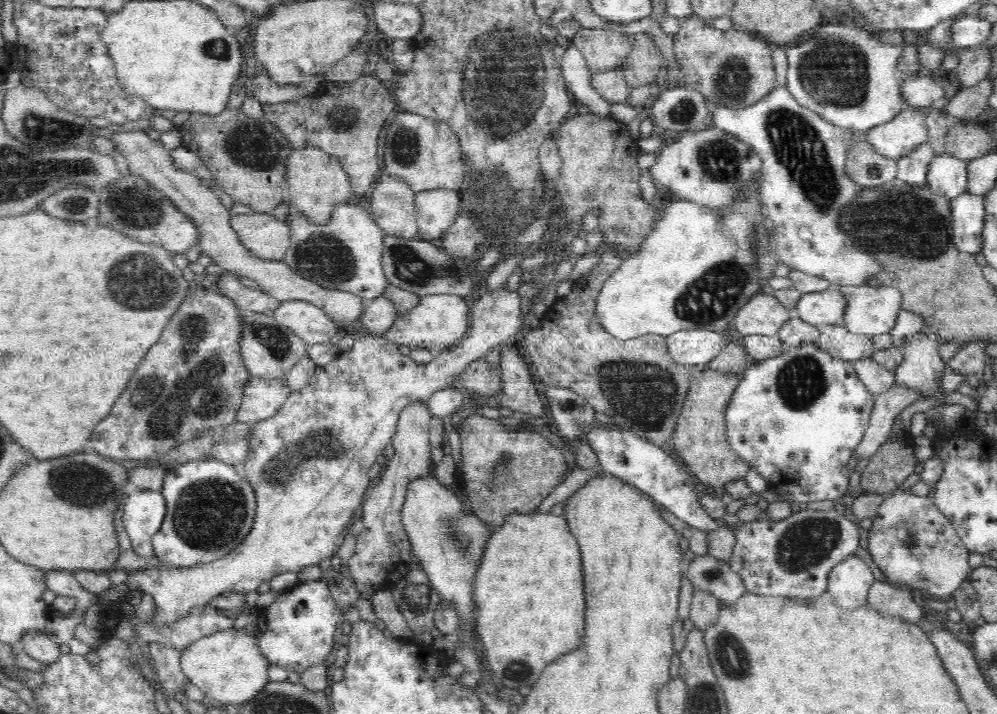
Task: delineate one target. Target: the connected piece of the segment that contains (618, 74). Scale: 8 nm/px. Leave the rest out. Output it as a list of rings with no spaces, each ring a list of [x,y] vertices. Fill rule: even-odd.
[[[620,67],[600,73],[592,73],[590,85],[598,91],[601,98],[604,98],[610,104],[626,104],[630,92],[632,92],[632,87],[626,84],[624,73]]]

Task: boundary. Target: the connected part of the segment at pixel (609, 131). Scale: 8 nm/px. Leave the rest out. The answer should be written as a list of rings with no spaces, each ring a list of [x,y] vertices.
[[[593,113],[577,114],[561,123],[555,141],[563,162],[556,180],[556,194],[567,224],[578,222],[588,212],[595,212],[599,218],[597,230],[603,234],[606,247],[621,255],[640,251],[662,210],[656,211],[643,199],[637,163],[642,151],[627,125]]]

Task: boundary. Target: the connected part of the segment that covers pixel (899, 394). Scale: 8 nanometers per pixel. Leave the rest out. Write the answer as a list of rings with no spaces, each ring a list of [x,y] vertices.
[[[898,383],[877,395],[869,424],[861,444],[855,450],[854,457],[857,456],[860,461],[876,454],[890,436],[896,416],[916,400],[920,400],[920,393]]]

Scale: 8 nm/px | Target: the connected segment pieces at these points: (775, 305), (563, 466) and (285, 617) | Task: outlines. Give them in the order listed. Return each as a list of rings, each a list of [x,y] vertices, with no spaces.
[[[766,289],[756,293],[740,308],[734,319],[734,326],[742,337],[749,334],[772,336],[792,317],[793,310],[786,308]]]
[[[470,415],[460,422],[457,429],[462,442],[462,467],[458,469],[458,481],[464,483],[464,491],[472,504],[472,511],[488,529],[497,530],[504,525],[506,516],[513,512],[533,513],[539,504],[566,478],[569,467],[561,450],[534,429],[528,427],[515,431],[506,430],[498,419]]]
[[[321,579],[299,582],[290,590],[280,593],[278,600],[267,608],[267,613],[255,622],[258,624],[259,648],[271,664],[301,675],[313,664],[324,663],[337,647],[334,632],[340,620],[340,610],[330,591],[328,584]]]

